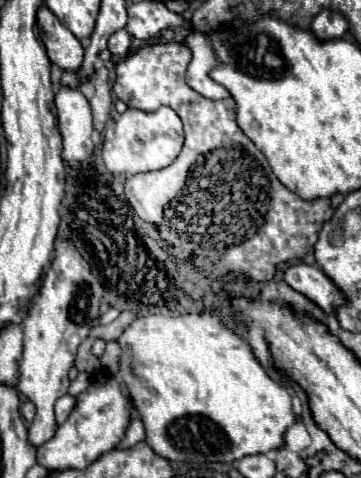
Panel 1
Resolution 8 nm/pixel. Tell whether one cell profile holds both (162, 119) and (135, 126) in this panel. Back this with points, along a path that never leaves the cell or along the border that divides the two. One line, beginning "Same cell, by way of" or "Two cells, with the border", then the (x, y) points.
Same cell, by way of (148, 122)

